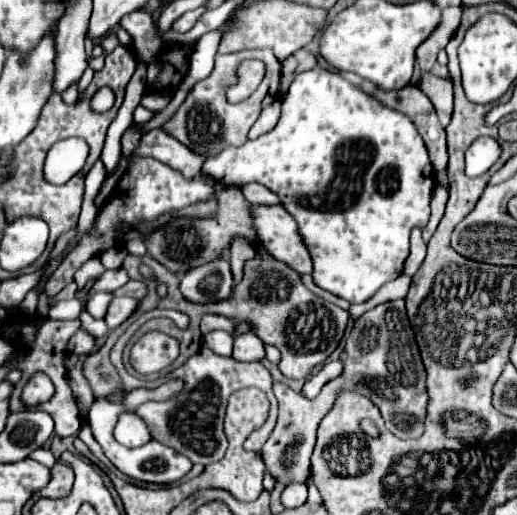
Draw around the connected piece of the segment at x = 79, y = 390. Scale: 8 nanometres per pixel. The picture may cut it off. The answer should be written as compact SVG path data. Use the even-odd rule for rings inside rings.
M80 355L80 361L68 373L68 381L70 381L70 387L74 389L74 397L78 401L78 407L80 407L80 413L82 415L86 415L88 413L88 407L94 403L94 395L90 393L90 385L82 377L82 363L84 363L84 359L86 357Z

